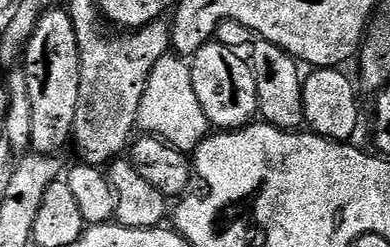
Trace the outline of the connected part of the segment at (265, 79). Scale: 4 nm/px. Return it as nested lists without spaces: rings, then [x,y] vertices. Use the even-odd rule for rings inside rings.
[[[226,21],[220,26],[216,37],[229,49],[239,50],[249,61],[250,70],[256,79],[258,111],[261,120],[267,125],[275,125],[278,129],[301,130],[304,125],[304,103],[302,102],[304,73],[303,70],[298,70],[301,69],[299,62],[280,47],[268,43],[263,37],[235,21]]]

